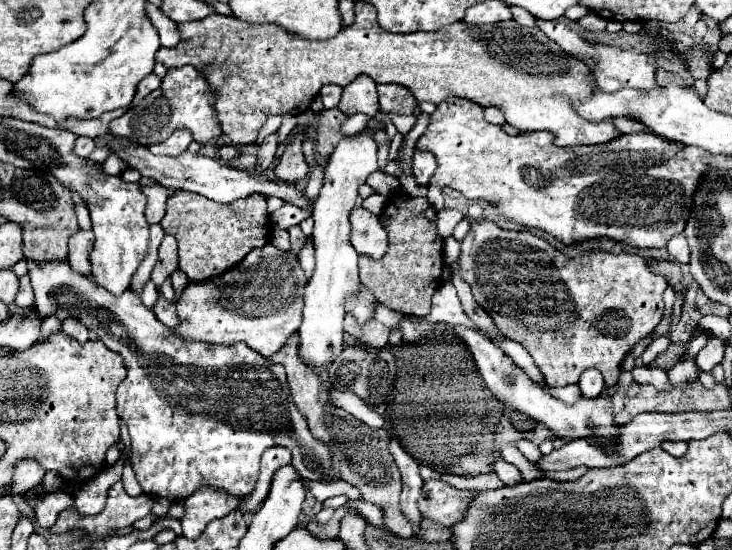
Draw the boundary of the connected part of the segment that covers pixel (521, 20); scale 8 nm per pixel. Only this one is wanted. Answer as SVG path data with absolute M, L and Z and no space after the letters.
M512 6L510 7L512 11L513 19L520 25L526 27L534 27L535 17L528 11L524 11L521 7Z

